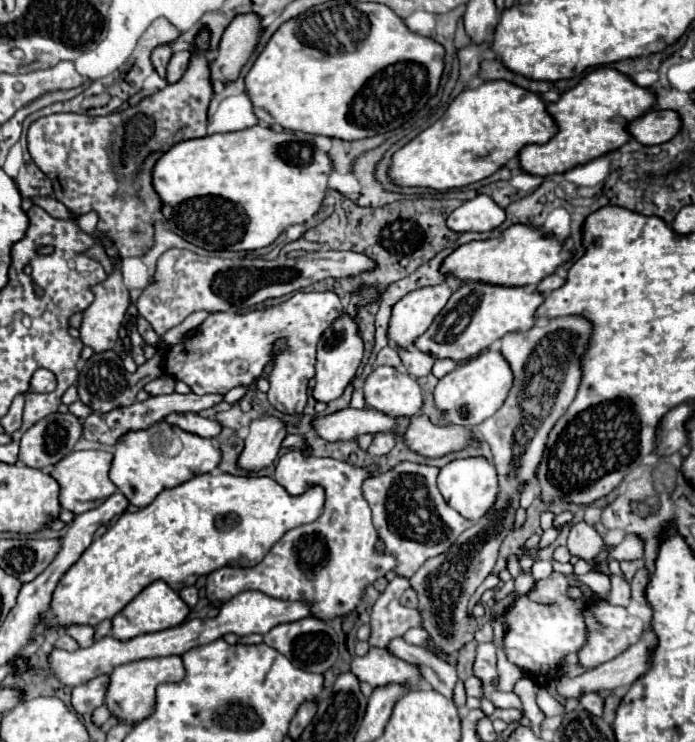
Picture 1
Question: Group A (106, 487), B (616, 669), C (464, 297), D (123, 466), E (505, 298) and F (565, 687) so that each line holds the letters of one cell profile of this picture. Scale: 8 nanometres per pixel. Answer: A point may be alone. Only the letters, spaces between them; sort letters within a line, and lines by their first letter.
A
B F
C E
D

